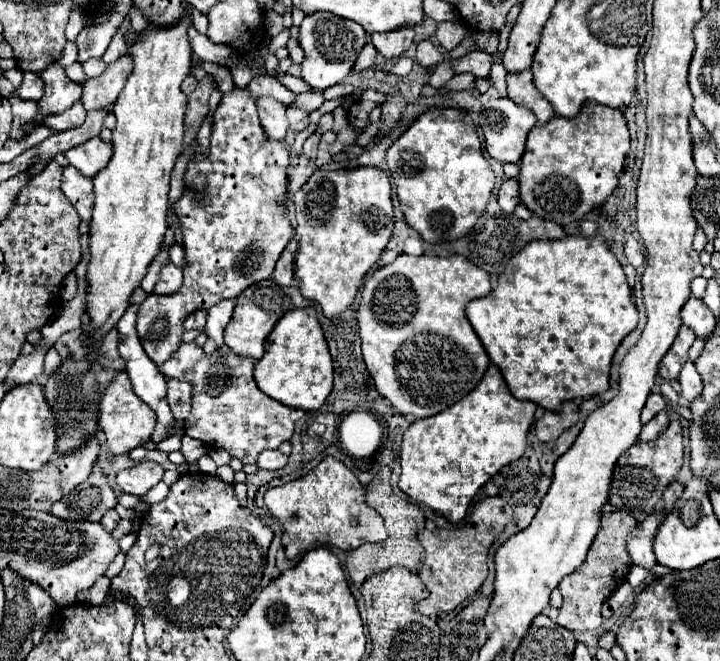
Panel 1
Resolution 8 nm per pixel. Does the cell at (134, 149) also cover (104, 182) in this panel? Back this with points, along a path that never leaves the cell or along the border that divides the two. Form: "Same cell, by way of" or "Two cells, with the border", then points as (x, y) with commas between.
Same cell, by way of (118, 166)

